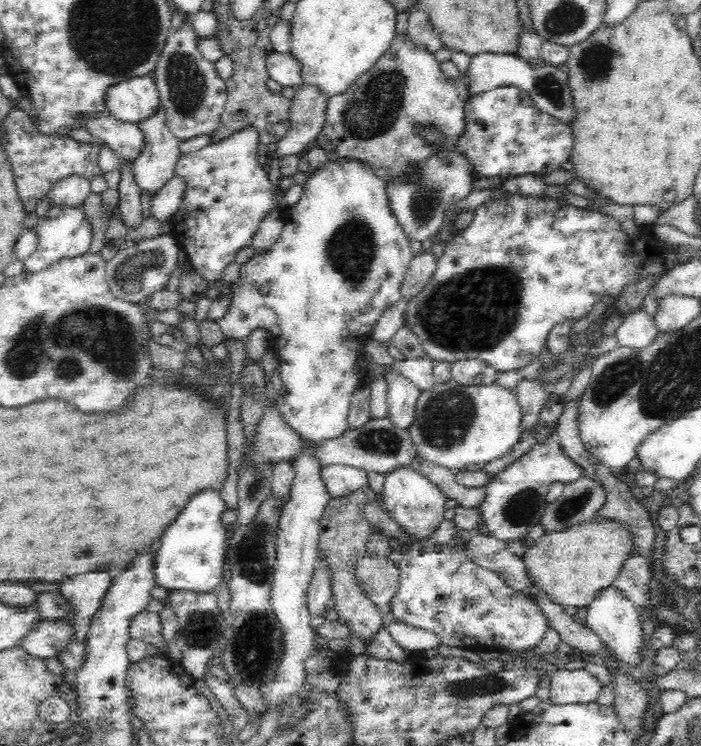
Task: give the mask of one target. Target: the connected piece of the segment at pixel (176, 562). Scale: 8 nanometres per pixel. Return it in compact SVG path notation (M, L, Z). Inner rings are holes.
M200 488L186 500L186 506L182 506L180 514L160 537L154 570L159 586L164 586L169 592L206 593L214 592L218 584L225 582L224 566L227 567L226 548L230 534L228 524L224 524L224 514L228 510L230 508L218 488Z

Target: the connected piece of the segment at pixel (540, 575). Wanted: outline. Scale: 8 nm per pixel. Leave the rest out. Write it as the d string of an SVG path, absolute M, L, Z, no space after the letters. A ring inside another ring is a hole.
M618 519L585 520L564 530L547 532L528 548L522 557L536 585L544 589L556 603L583 607L598 593L613 586L624 564L637 554L632 525Z

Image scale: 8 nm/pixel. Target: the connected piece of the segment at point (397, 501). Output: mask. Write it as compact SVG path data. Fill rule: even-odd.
M398 468L385 475L384 490L379 496L383 509L392 519L397 530L405 536L407 544L412 545L428 540L439 524L444 520L446 498L438 486L424 477L420 471L410 468Z

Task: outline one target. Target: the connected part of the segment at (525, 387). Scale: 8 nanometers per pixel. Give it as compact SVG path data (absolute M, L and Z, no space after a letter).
M530 378L516 380L514 392L524 414L523 429L536 426L540 408L544 404L543 398L548 395L549 391L549 389L542 387L537 380L530 380Z

